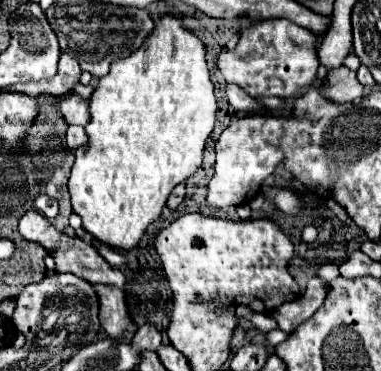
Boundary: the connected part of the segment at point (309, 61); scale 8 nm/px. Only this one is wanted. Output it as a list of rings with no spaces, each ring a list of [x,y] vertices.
[[[263,20],[241,32],[235,50],[223,50],[217,56],[217,68],[227,82],[237,84],[253,98],[297,96],[311,86],[317,74],[319,58],[313,48],[315,42],[317,36],[289,20]]]

